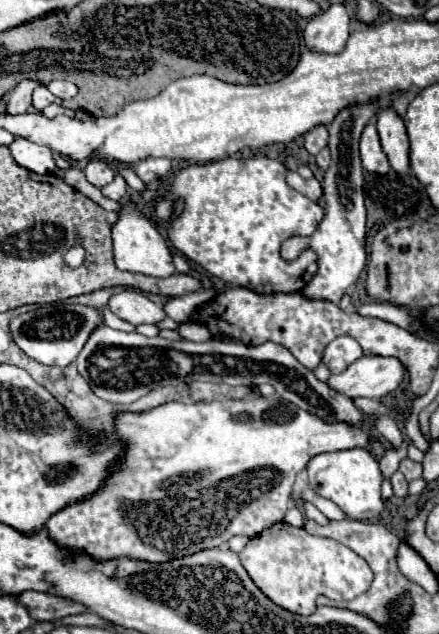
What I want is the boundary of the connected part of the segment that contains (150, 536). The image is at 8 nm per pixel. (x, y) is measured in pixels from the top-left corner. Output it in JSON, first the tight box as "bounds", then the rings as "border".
{"bounds":[46,395,372,563],"border":[[[256,395],[210,403],[172,401],[146,413],[120,413],[116,429],[118,437],[126,441],[126,461],[114,465],[114,475],[94,497],[52,515],[46,531],[60,549],[82,551],[96,561],[128,557],[148,563],[166,563],[168,559],[220,547],[234,535],[254,537],[284,519],[292,501],[294,479],[314,455],[354,447],[368,449],[372,427],[370,415],[364,415],[362,427],[328,423],[286,399]]]}

